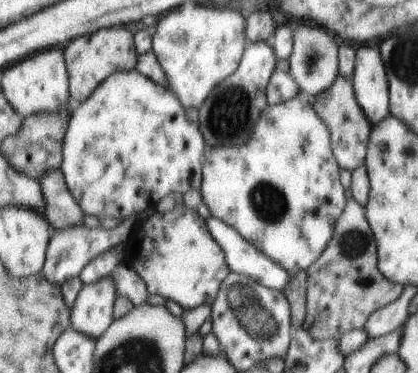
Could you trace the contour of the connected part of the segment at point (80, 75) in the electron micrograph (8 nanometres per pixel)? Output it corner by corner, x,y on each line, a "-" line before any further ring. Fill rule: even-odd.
121,25
109,27
109,29
99,29
91,35
73,39
65,47
64,56
73,104
83,103
95,91
96,87
113,72
135,70
138,62
137,51
133,45
133,35

